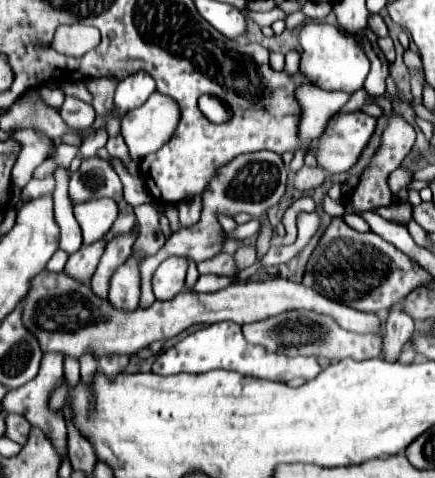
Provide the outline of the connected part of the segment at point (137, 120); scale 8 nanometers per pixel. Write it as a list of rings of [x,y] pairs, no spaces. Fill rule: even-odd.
[[[153,92],[143,106],[127,112],[121,120],[121,134],[125,138],[125,144],[129,146],[131,158],[139,162],[151,152],[157,152],[165,142],[169,142],[169,138],[173,136],[173,130],[177,130],[179,120],[181,120],[179,104],[171,96],[165,96],[159,92]]]

